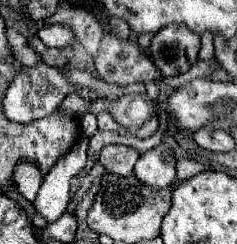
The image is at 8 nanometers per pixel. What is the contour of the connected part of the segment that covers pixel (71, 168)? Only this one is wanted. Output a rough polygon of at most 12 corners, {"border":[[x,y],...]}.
{"border":[[88,136],[44,178],[32,206],[48,222],[70,202],[70,180],[86,166]]}

